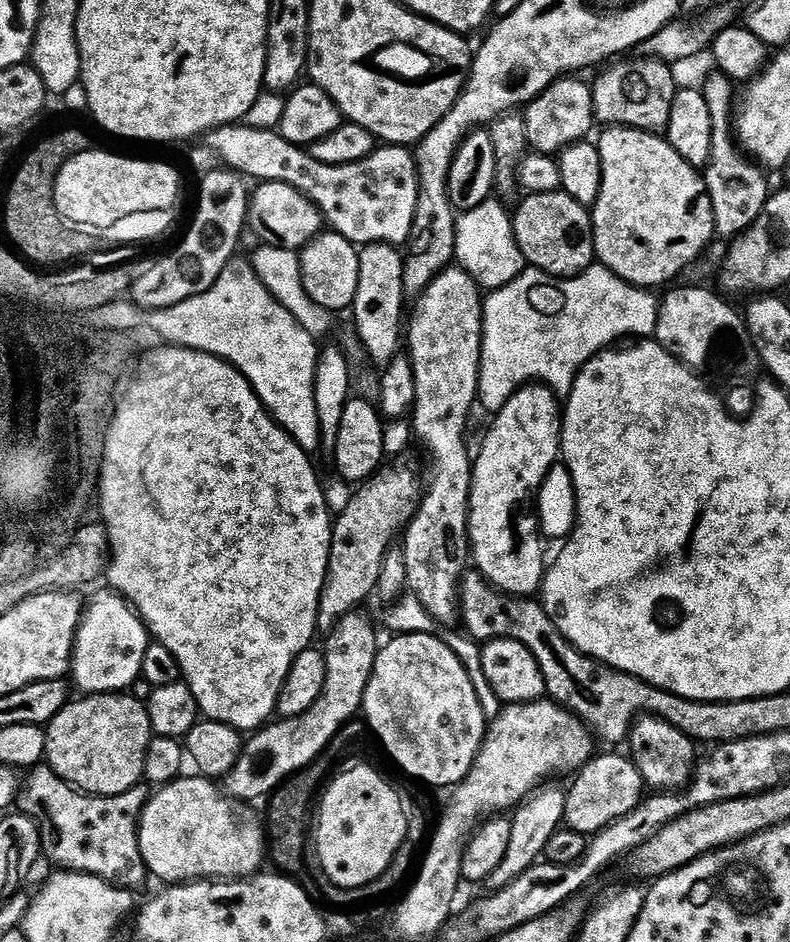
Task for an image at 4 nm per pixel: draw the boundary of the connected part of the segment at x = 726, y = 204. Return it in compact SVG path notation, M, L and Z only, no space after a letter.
M715 74L709 78L705 84L702 84L702 91L706 100L706 106L710 108L711 116L711 159L708 163L708 169L705 171L705 184L708 190L708 197L711 200L711 208L714 210L715 226L717 235L726 240L733 239L746 231L760 217L766 209L766 203L770 200L770 189L764 175L765 171L745 155L736 155L738 150L737 141L734 139L734 108L732 112L732 88L727 76Z

